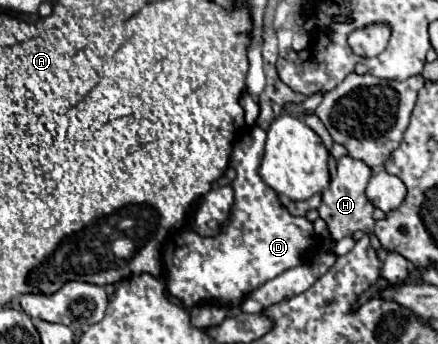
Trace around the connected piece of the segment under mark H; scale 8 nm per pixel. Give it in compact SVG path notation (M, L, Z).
M342 156L338 160L338 174L330 182L330 186L322 192L322 204L318 208L320 218L326 220L328 230L334 240L342 240L344 236L352 236L356 230L364 230L366 234L374 232L374 218L372 218L374 206L364 194L370 176L372 176L372 170L362 160L356 160L350 156Z

